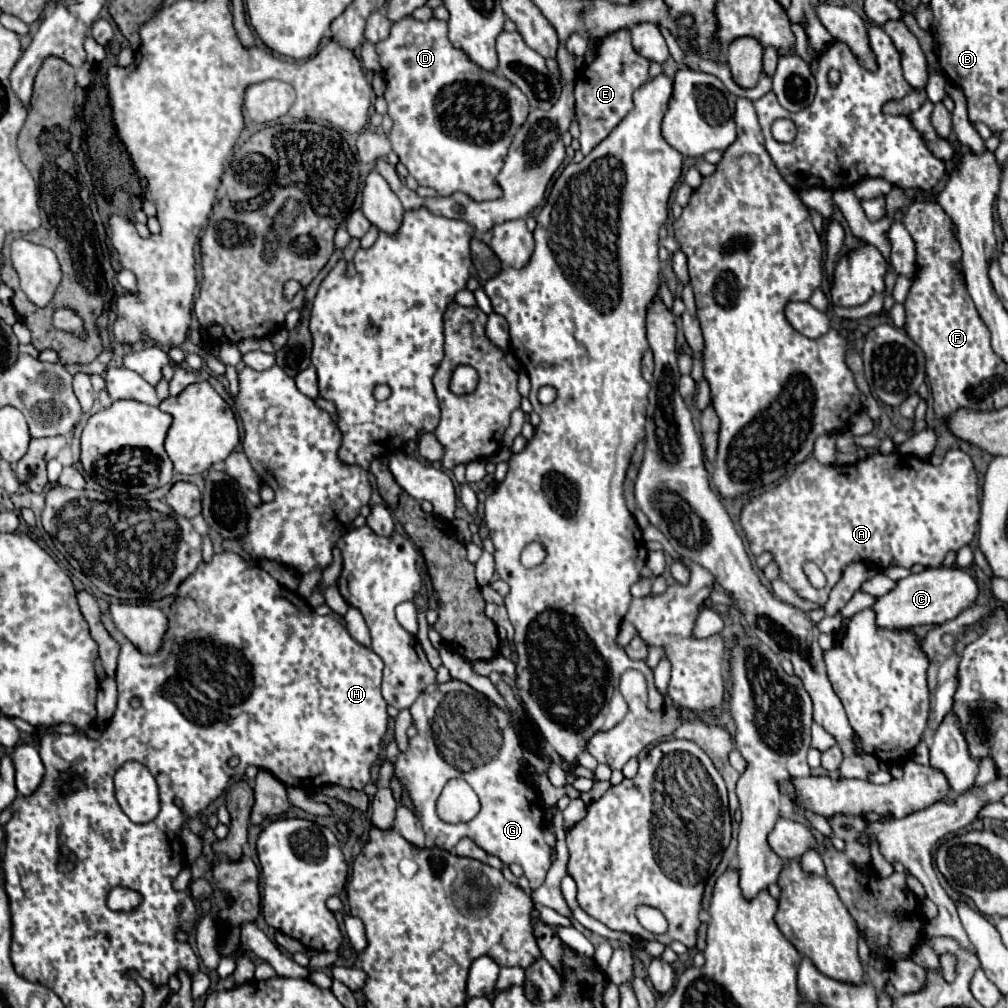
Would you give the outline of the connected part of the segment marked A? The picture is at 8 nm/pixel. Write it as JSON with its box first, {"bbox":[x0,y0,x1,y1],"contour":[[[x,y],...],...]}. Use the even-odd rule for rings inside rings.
{"bbox":[740,450,978,606],"contour":[[[950,450],[940,466],[932,466],[926,460],[916,460],[914,456],[904,456],[900,452],[872,454],[852,466],[822,466],[814,458],[808,458],[794,468],[790,478],[748,502],[748,506],[742,510],[740,524],[754,556],[760,556],[766,550],[772,552],[774,562],[780,566],[780,578],[802,598],[824,606],[828,592],[840,580],[842,570],[850,562],[872,562],[878,568],[910,568],[914,564],[936,568],[944,562],[946,552],[960,550],[972,542],[978,516],[978,472],[974,470],[974,464],[966,452]],[[806,560],[816,562],[826,574],[828,584],[822,590],[812,588],[804,576],[802,564]]]}

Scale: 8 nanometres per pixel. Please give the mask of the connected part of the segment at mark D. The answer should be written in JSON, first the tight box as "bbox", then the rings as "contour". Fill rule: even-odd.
{"bbox":[376,16,530,202],"contour":[[[404,16],[392,24],[390,36],[376,44],[376,54],[386,80],[388,114],[394,120],[390,130],[392,150],[418,184],[434,188],[440,196],[464,192],[476,202],[502,196],[502,190],[496,186],[496,174],[504,164],[516,130],[530,112],[526,96],[510,80],[482,70],[456,50],[448,40],[448,24],[444,20],[418,22],[412,16]]]}

